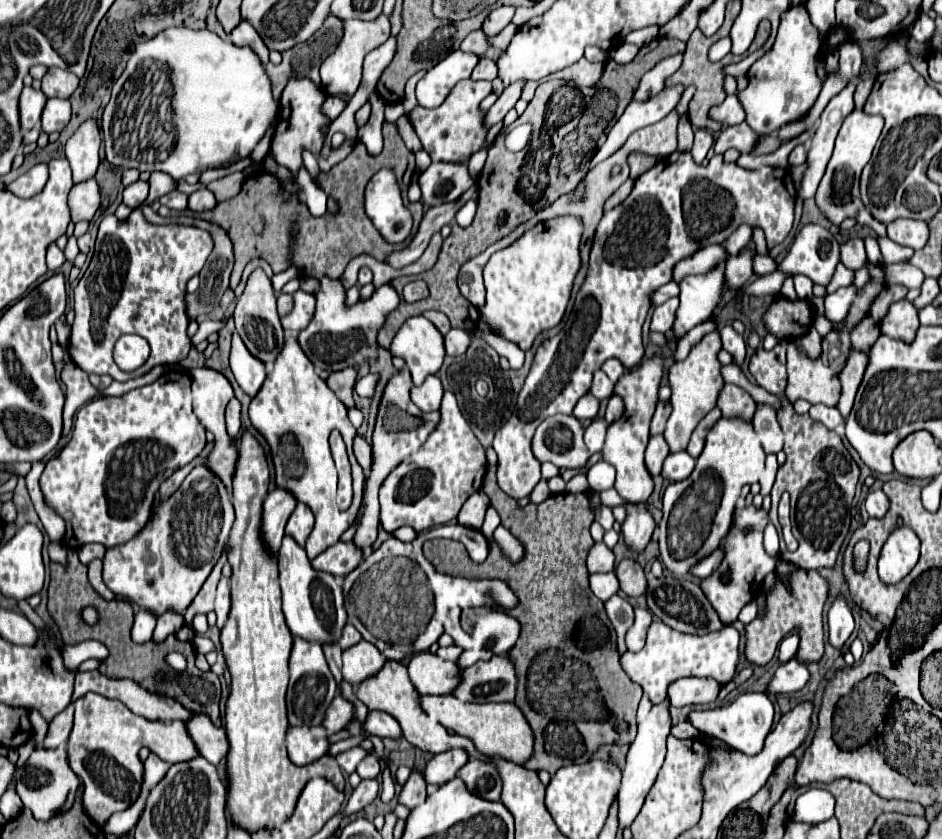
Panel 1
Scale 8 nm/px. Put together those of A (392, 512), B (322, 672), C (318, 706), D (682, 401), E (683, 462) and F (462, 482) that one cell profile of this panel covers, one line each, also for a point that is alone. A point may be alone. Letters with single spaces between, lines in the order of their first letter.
A F
B C
D
E

